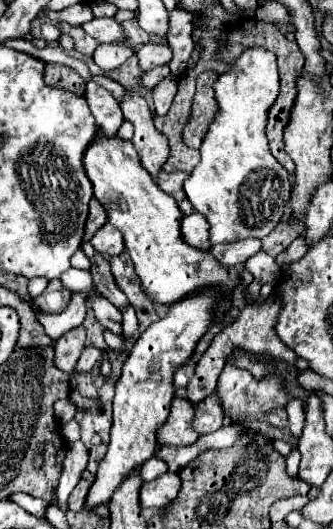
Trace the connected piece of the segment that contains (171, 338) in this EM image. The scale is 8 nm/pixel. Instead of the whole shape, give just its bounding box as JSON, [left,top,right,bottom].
[86,291,218,511]

